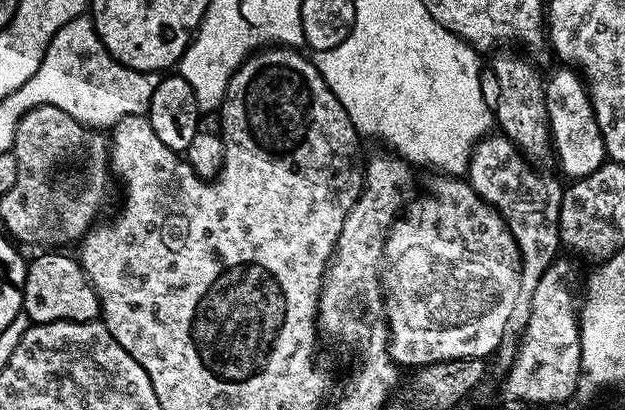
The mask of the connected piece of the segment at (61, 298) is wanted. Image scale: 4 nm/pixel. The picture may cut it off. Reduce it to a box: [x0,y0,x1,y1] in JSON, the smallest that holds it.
[22,254,101,323]

